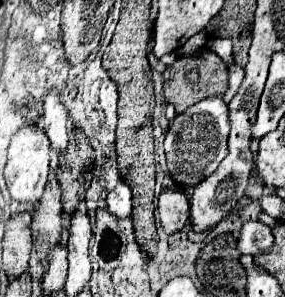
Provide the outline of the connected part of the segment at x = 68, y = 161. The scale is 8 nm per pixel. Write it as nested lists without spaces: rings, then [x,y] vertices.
[[[73,127],[73,137],[69,139],[69,145],[65,153],[59,157],[59,171],[57,179],[61,185],[61,203],[63,211],[73,215],[79,203],[85,201],[85,193],[91,185],[95,171],[95,151],[89,145],[89,139],[83,131]]]

